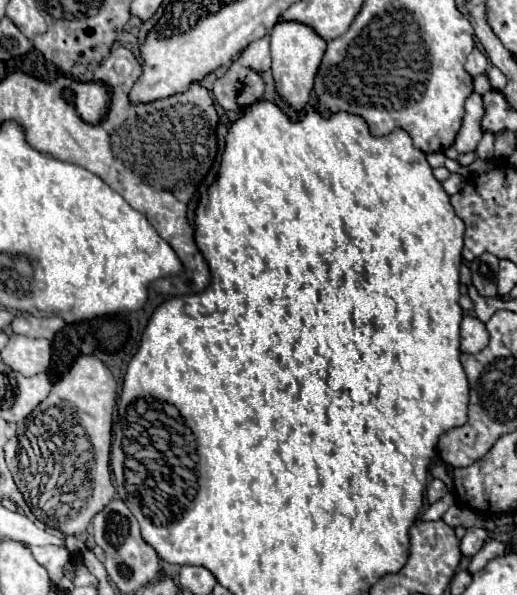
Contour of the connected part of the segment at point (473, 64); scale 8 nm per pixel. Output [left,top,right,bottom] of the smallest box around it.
[466,48,488,76]

